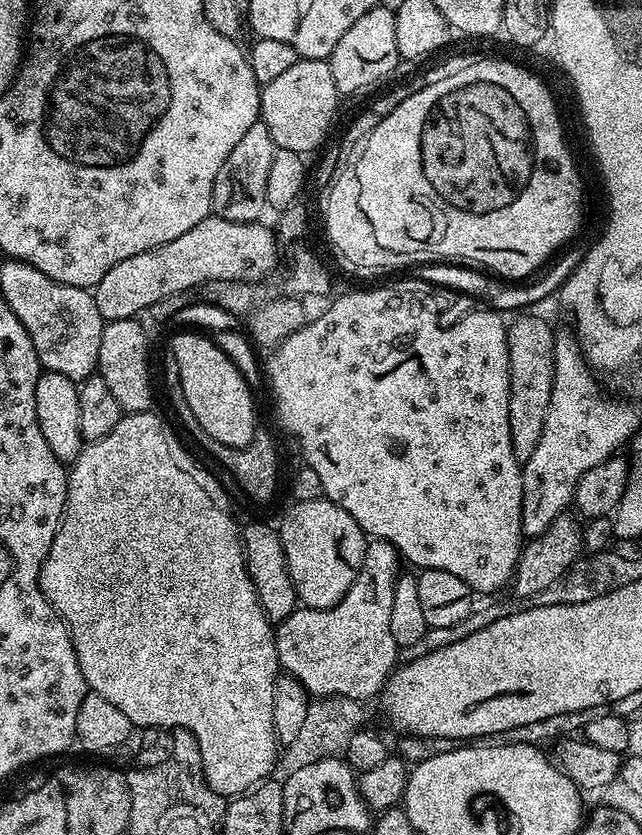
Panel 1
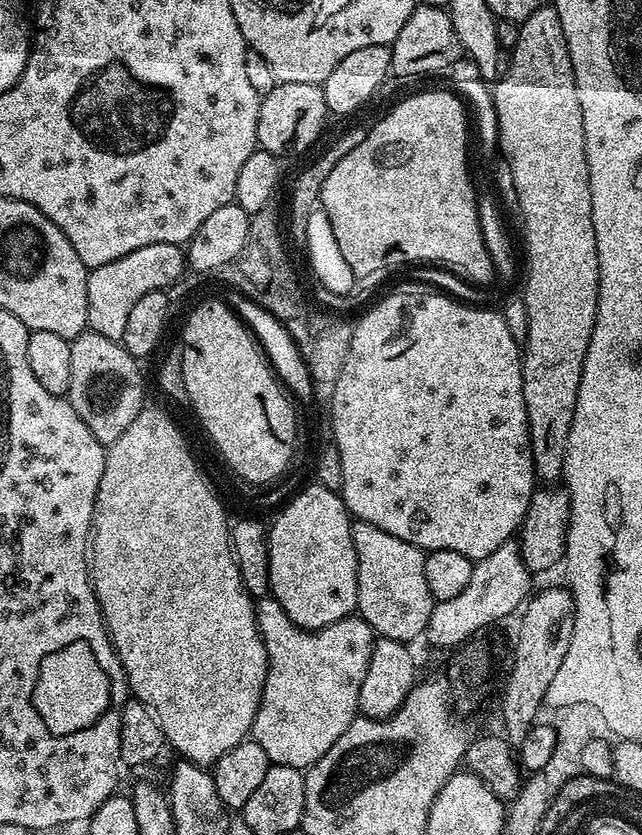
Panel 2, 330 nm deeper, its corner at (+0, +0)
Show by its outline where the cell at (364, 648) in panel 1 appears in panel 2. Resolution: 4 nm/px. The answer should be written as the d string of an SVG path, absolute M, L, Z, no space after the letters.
M271 594L255 601L256 625L268 655L268 673L251 739L266 750L272 764L307 770L358 715L358 694L378 637L358 614L325 628L300 628Z

